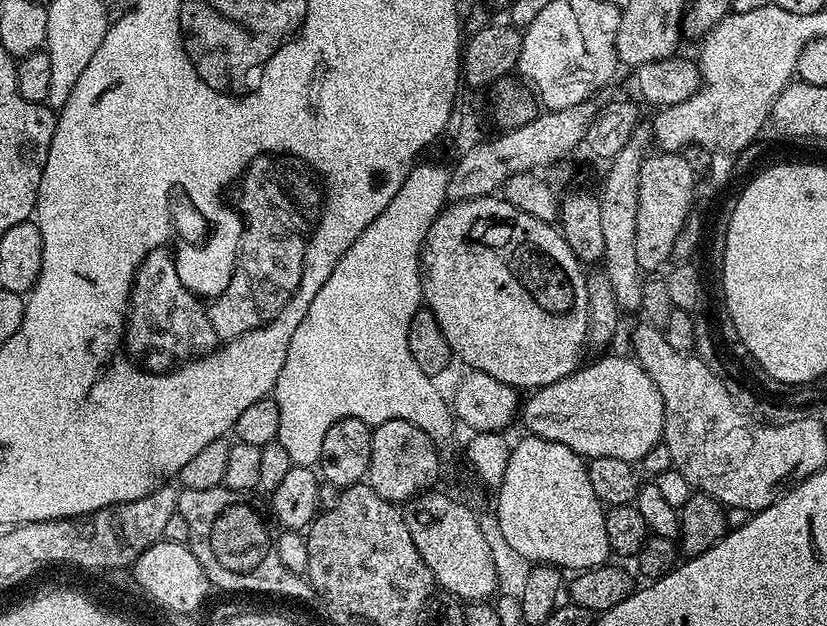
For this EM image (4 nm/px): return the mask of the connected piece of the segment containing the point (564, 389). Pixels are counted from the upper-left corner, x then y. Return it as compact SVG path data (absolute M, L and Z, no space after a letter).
M604 356L601 360L586 368L584 366L577 367L575 372L571 372L569 376L562 378L558 382L547 384L544 388L535 389L531 396L530 400L525 399L522 404L522 420L524 416L524 424L528 427L527 431L534 436L542 436L550 441L562 442L564 446L570 446L570 450L574 450L582 458L609 456L610 458L622 458L623 460L640 462L651 447L661 443L664 434L664 399L662 394L658 394L658 386L654 386L648 369L642 367L639 360L635 358L627 360L624 356Z

